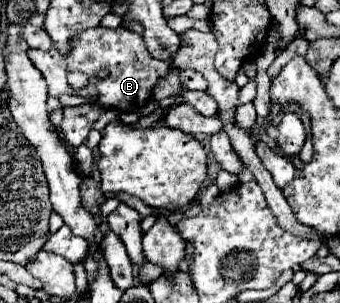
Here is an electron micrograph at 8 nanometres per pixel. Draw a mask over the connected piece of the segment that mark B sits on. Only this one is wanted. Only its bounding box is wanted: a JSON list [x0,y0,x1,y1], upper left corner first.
[29,26,171,112]

